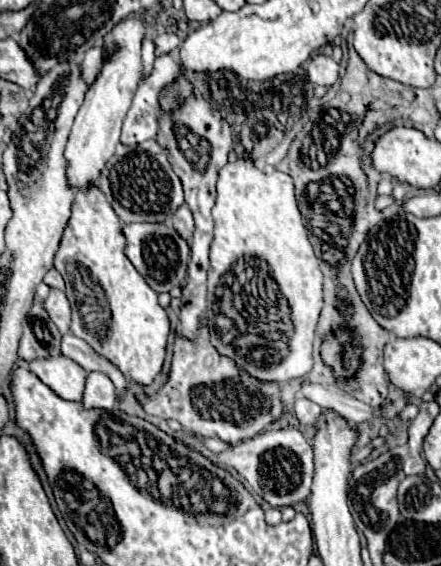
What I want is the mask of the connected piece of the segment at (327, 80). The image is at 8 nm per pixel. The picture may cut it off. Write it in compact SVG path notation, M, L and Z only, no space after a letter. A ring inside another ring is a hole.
M317 54L309 60L307 64L307 74L309 74L309 80L313 84L319 84L319 86L331 86L337 82L339 78L339 64L329 58L329 56L323 56L323 54Z

